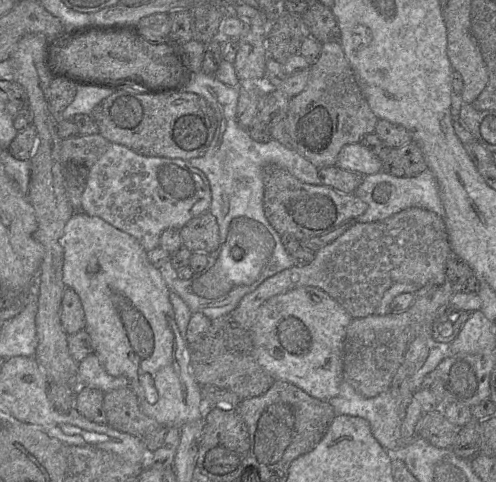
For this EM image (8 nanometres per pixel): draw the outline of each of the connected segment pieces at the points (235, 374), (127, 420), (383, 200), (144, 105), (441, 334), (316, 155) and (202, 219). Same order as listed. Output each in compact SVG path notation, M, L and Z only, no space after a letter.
M231 314L211 320L208 331L199 337L195 343L189 343L187 338L186 342L190 354L191 372L200 386L215 385L226 388L238 395L241 400L244 400L266 393L275 381L256 360L251 330L241 327Z
M129 386L104 393L103 407L107 424L138 438L147 454L163 445L168 428L141 411L138 398Z
M426 168L415 177L396 177L382 170L376 174L363 176L362 182L354 191L354 194L368 206L362 215L351 219L355 220L355 223L383 221L411 207L419 207L432 211L445 221L446 212L440 198L438 183L429 168Z
M119 90L111 92L107 98L94 107L90 115L98 126L98 133L111 143L121 144L145 156L176 158L185 161L201 157L206 153L217 127L215 111L207 100L186 91L149 95Z
M448 304L439 310L430 327L433 342L452 343L458 336L470 312L450 307Z
M340 42L323 43L318 59L310 66L305 89L291 98L288 106L287 132L295 143L295 151L317 168L336 165L340 150L374 133L377 120L361 93Z
M208 211L186 223L179 230L183 247L209 254L219 247L220 233L216 218Z

